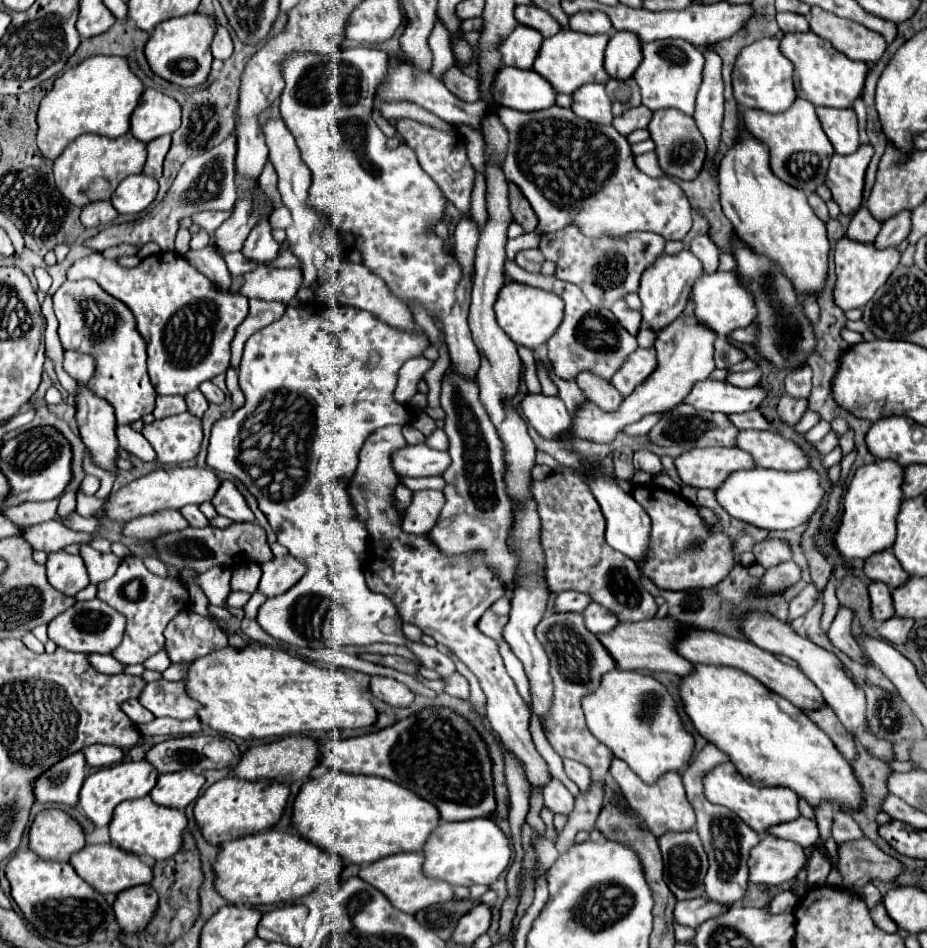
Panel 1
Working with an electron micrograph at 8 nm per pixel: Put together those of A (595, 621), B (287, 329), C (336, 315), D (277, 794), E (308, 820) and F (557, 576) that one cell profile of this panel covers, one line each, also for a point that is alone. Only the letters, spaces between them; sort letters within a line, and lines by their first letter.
A
B C
D
E
F

